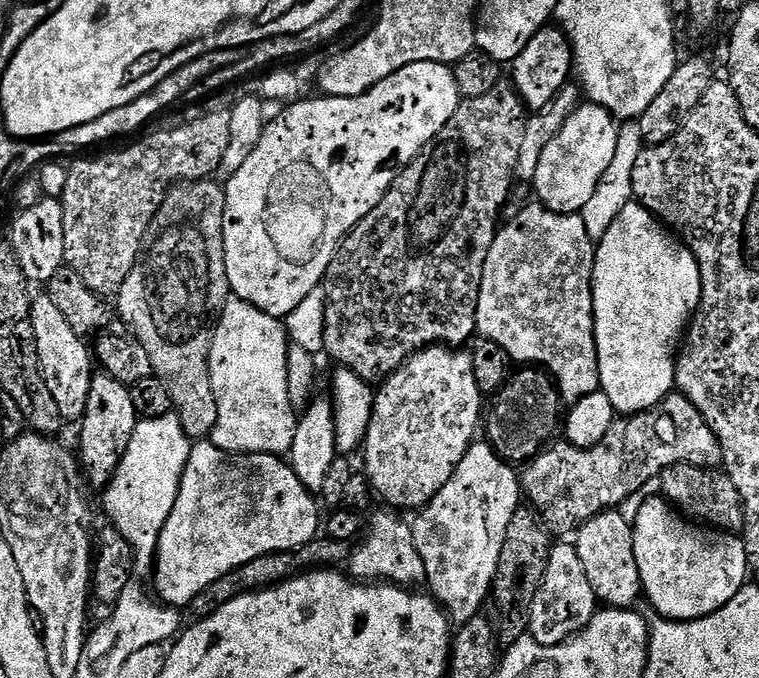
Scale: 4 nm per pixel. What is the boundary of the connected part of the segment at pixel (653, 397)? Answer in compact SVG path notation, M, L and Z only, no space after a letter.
M631 202L618 214L605 237L596 244L592 275L594 334L600 371L599 391L610 398L617 413L647 412L676 388L678 349L702 298L700 263L687 244L681 242L650 209Z

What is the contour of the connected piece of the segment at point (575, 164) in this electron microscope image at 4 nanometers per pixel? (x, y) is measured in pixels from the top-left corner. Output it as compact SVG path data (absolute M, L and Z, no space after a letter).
M591 102L581 103L566 126L554 134L550 146L542 150L534 181L535 187L540 187L535 199L552 212L580 214L618 153L616 127L617 121L604 108Z

